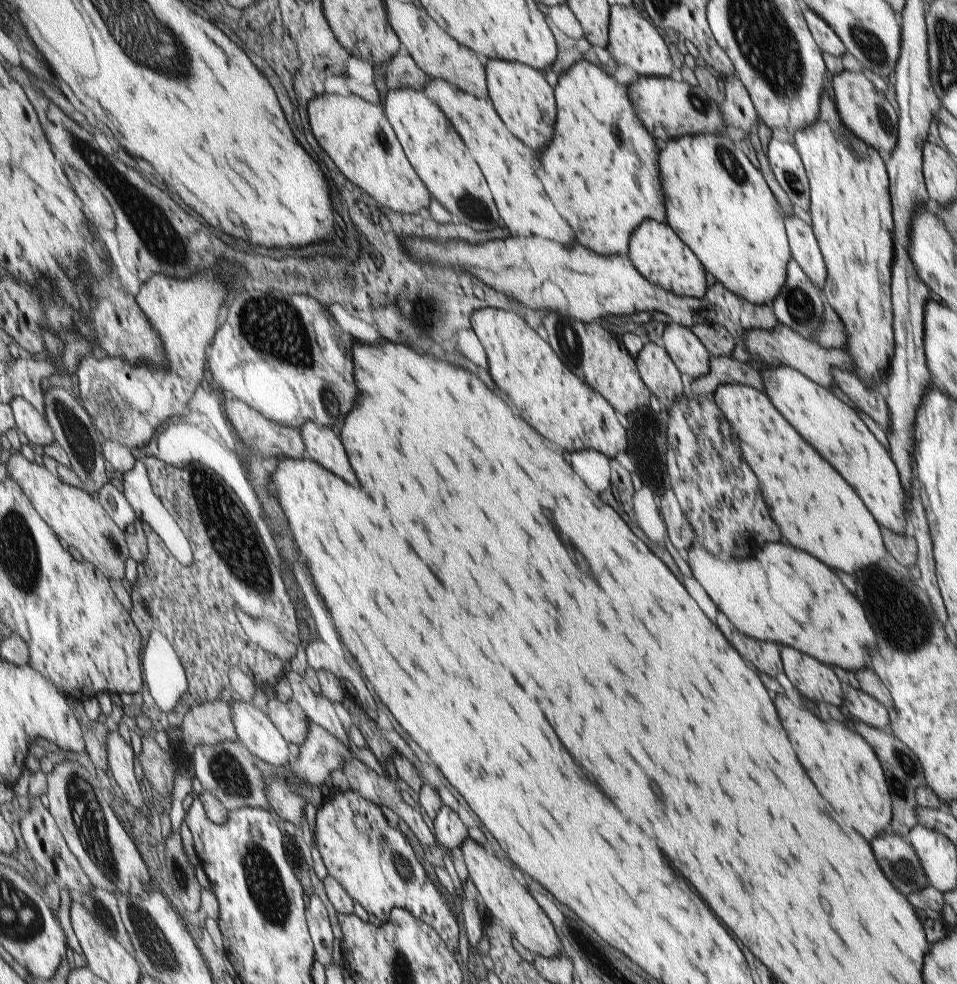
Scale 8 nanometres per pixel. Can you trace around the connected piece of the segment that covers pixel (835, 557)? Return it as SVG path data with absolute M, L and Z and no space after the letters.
M725 384L715 390L712 400L725 413L725 417L730 423L730 429L739 442L741 455L760 480L760 490L762 490L768 510L770 510L770 516L774 518L776 526L782 528L784 538L792 546L802 548L802 550L810 552L812 556L818 556L818 560L826 560L826 564L830 564L830 568L842 570L846 574L854 574L856 570L862 570L862 568L886 558L889 565L903 578L913 580L906 567L899 564L891 555L888 556L882 536L880 536L878 523L856 491L833 466L830 466L818 454L813 445L808 444L792 428L792 425L774 408L765 391L759 391L749 385Z

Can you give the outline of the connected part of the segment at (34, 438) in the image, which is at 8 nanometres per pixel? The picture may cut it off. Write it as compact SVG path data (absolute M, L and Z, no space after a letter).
M24 397L15 398L11 404L17 418L19 428L25 433L32 444L50 446L56 442L54 430L44 414Z

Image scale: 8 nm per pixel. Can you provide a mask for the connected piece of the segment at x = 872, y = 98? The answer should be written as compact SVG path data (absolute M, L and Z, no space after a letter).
M844 70L834 77L831 84L832 99L835 101L842 124L862 142L872 147L887 162L897 147L899 116L885 98L883 89L878 90L863 73Z

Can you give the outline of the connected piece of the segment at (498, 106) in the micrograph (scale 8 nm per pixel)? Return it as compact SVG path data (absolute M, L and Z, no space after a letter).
M487 59L488 64L488 89L490 100L496 112L502 112L502 120L514 136L524 144L530 144L536 152L548 146L554 132L556 120L556 102L550 84L544 76L531 66L516 62L498 59Z

